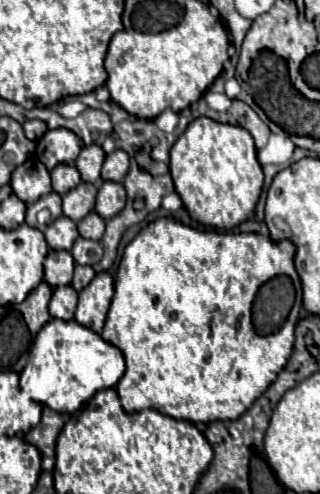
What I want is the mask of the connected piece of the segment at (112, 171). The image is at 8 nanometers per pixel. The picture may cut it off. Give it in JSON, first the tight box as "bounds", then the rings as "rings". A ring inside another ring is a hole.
{"bounds":[102,150,128,182],"rings":[[[114,150],[112,154],[106,156],[104,166],[102,166],[102,180],[110,182],[122,182],[126,172],[128,172],[128,154],[124,150]]]}

